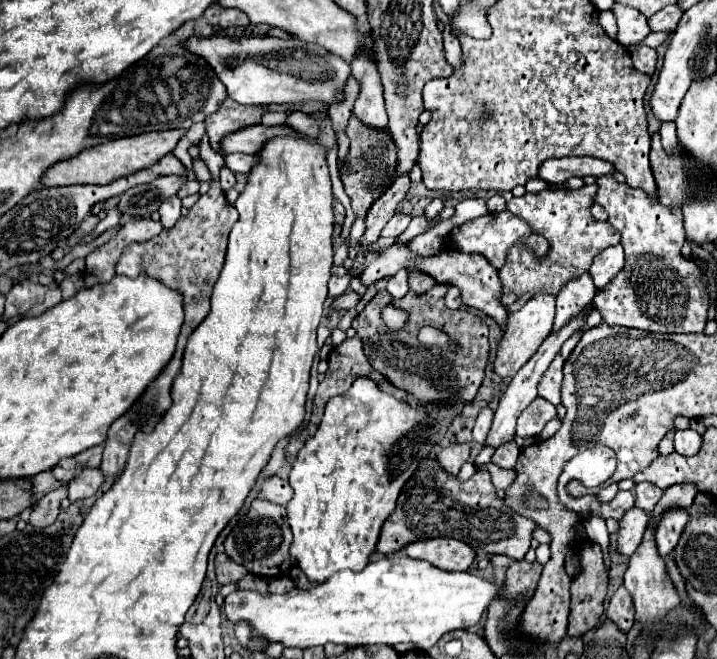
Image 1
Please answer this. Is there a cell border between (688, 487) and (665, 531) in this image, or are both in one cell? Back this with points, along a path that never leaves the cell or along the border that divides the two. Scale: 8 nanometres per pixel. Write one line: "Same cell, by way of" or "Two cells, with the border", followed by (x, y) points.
Two cells, with the border (656, 522), (660, 519), (660, 516), (662, 515), (662, 512), (664, 512), (664, 510), (670, 509), (671, 507), (689, 507)

